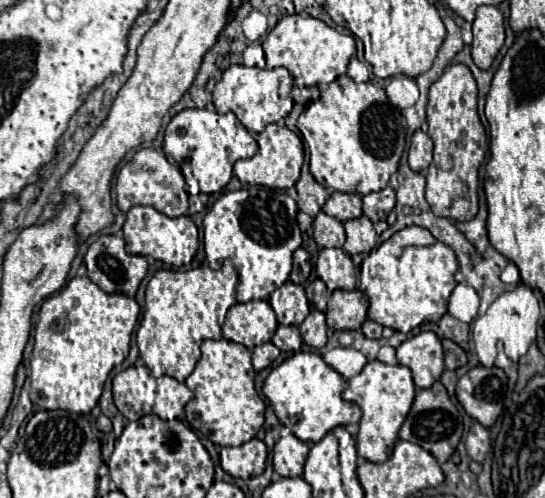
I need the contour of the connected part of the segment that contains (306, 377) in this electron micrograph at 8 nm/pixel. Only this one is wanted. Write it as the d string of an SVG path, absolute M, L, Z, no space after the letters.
M301 351L271 369L263 383L263 393L271 401L279 421L295 437L305 443L317 443L333 427L357 423L361 419L361 409L355 403L343 401L341 393L345 387L347 381L333 367L329 367L319 353Z

